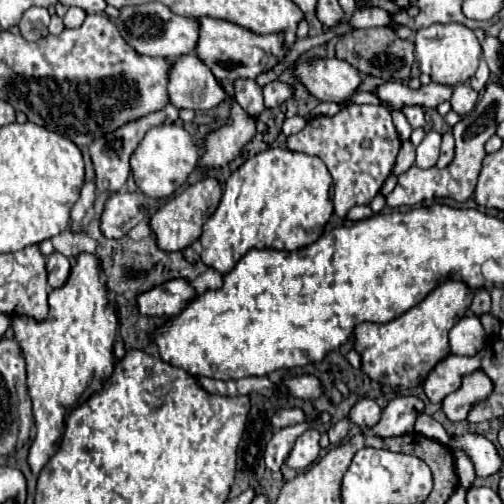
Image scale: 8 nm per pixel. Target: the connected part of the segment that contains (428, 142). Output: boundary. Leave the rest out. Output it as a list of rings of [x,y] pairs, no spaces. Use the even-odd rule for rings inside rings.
[[[431,130],[423,142],[417,146],[417,166],[419,168],[431,168],[435,166],[437,162],[437,156],[439,156],[439,144],[441,144],[441,134]]]

